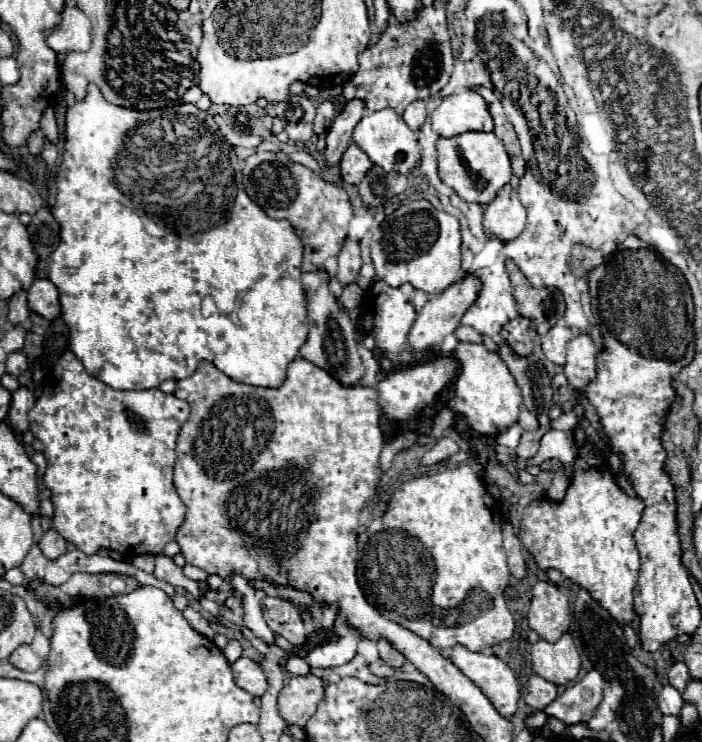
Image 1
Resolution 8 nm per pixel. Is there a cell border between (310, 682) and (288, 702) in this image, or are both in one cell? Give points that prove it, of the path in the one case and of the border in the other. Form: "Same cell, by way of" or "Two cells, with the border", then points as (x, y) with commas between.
Same cell, by way of (301, 695)

